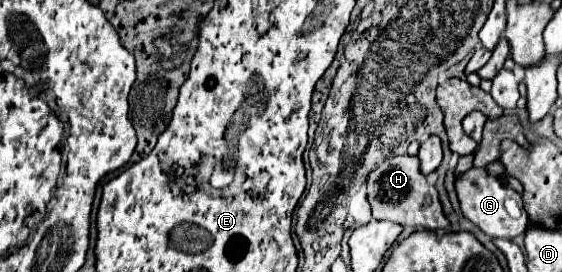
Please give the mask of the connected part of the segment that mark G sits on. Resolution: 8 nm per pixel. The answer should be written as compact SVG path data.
M469 169L463 177L459 177L455 189L461 203L461 213L491 239L515 239L527 231L529 219L523 209L521 195L515 189L501 185L497 177L489 177L485 169Z

